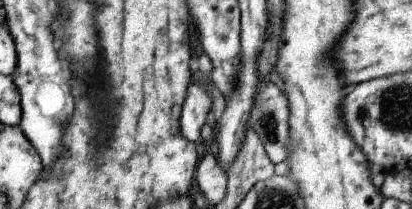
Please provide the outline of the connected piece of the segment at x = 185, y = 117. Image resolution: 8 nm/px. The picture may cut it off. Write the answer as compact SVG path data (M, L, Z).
M189 80L179 114L180 134L188 142L196 142L200 137L200 128L207 121L206 116L211 110L211 102L208 90Z

